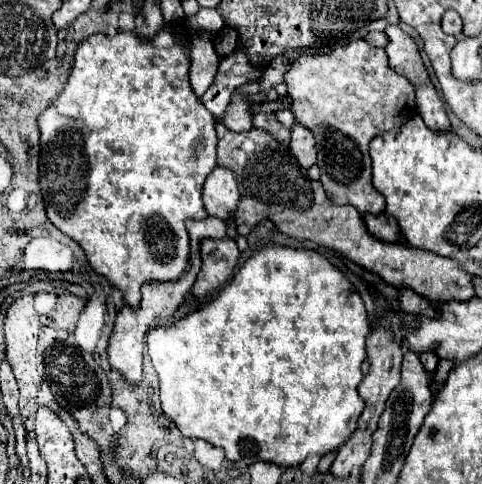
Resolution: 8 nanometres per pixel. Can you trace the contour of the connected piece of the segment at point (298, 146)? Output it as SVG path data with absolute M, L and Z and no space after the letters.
M299 124L293 126L291 130L291 144L289 144L289 150L291 154L297 158L299 166L303 168L311 168L315 164L315 138L311 136L311 132L307 132L307 128L301 128Z

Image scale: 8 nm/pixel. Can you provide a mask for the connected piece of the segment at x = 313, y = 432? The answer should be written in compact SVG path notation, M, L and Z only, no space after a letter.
M275 246L275 248L263 248L255 256L251 256L239 268L239 272L233 276L233 280L217 294L215 300L207 302L197 312L187 314L185 318L177 320L169 328L151 330L147 336L147 346L149 346L151 362L159 374L161 410L181 430L181 434L185 438L201 438L213 446L223 448L227 460L231 460L231 462L245 462L247 466L251 466L253 462L271 462L281 468L295 468L307 456L311 456L311 454L325 456L329 452L335 452L343 442L349 440L349 436L357 424L357 418L363 412L363 400L357 394L357 386L363 380L361 364L367 358L367 346L365 346L367 334L369 334L369 324L367 324L365 306L363 306L359 294L351 288L351 284L343 278L343 274L337 268L333 268L317 252Z

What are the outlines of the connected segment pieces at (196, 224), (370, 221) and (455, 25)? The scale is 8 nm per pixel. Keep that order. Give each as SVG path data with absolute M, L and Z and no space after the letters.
M219 218L187 220L187 232L191 236L193 246L197 246L203 238L225 238L227 236L227 226Z
M365 214L363 216L363 222L365 222L365 228L367 232L381 240L381 242L403 242L399 240L399 230L397 230L397 224L395 224L395 218L387 216L387 214Z
M445 12L445 18L443 18L443 32L445 34L451 34L451 36L459 36L463 30L463 22L459 18L457 12Z

